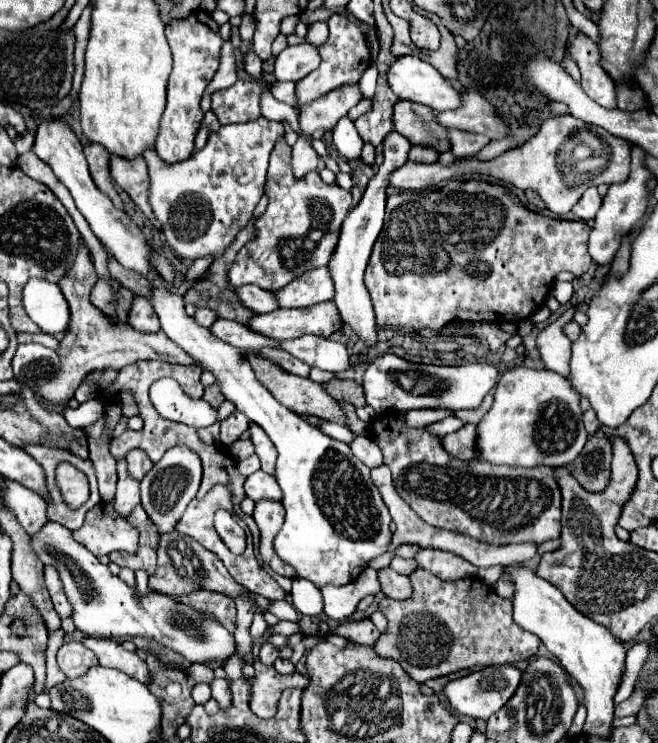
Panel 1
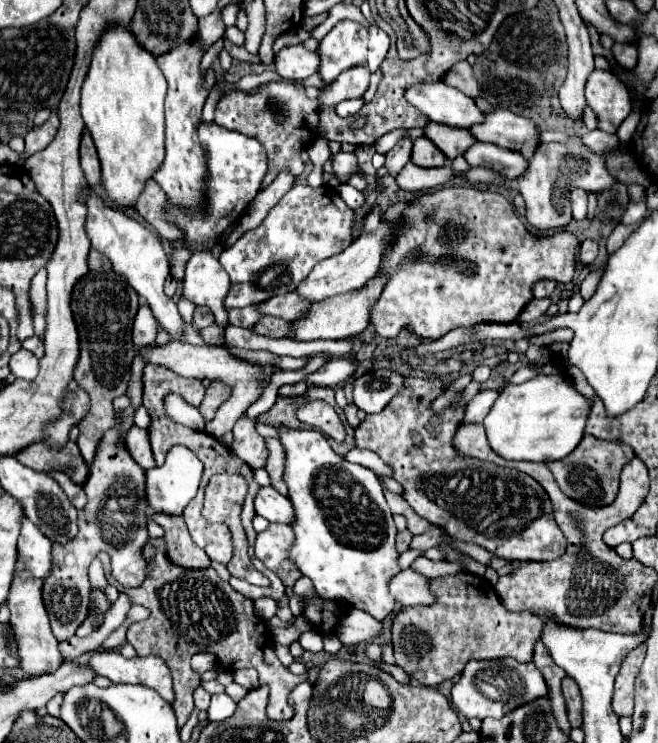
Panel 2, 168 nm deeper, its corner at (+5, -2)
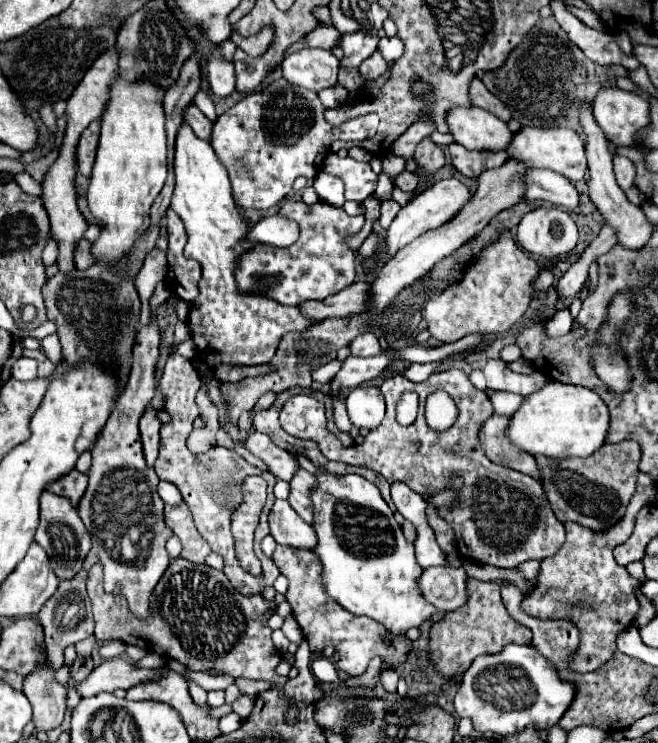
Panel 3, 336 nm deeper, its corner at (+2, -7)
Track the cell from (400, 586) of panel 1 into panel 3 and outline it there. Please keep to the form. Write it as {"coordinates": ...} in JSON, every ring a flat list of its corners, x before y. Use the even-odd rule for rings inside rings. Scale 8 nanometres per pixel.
{"coordinates":[[427,567,423,569,417,585,421,591,421,597,437,607,439,611,455,611,459,609,467,595,465,595,465,571,453,569,453,567]]}

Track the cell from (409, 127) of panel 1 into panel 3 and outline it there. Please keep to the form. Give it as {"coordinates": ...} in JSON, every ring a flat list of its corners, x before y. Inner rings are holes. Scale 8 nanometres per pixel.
{"coordinates":[[449,143,447,151,451,155,453,167,465,177,479,177,487,169,501,167,507,159,505,151,469,151,457,143]]}

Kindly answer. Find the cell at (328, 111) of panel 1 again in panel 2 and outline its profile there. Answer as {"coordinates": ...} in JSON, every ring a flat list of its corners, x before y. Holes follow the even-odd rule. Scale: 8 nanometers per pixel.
{"coordinates":[[356,66,356,70,344,70,344,74,336,78,336,82,328,84,322,90,318,102,320,106,336,106,338,102,348,98,362,98,368,84,370,84,368,66]]}

